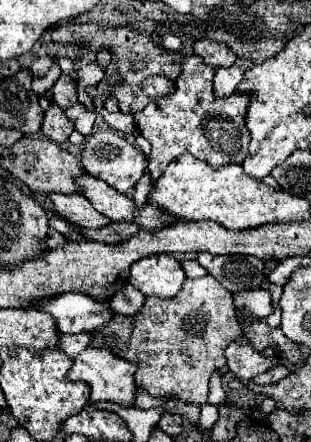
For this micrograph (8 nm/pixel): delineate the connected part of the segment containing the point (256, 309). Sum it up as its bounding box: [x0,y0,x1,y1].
[233,289,273,315]

